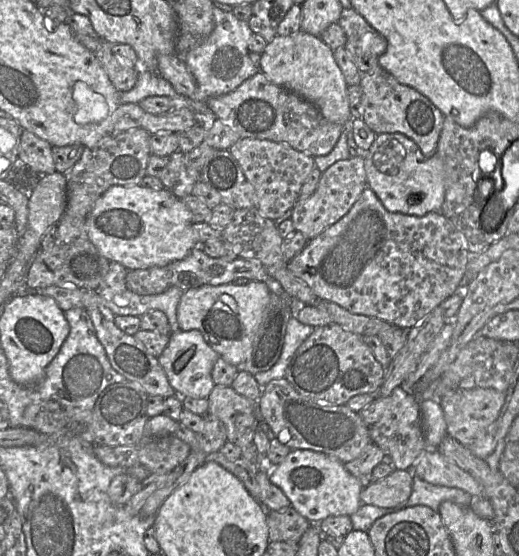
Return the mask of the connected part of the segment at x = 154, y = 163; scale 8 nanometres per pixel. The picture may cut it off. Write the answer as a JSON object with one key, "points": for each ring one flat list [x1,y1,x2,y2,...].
{"points":[[179,150,168,156,151,154,148,159,146,175,157,177,178,198,191,195,197,175,191,175,185,163,185,154]]}

